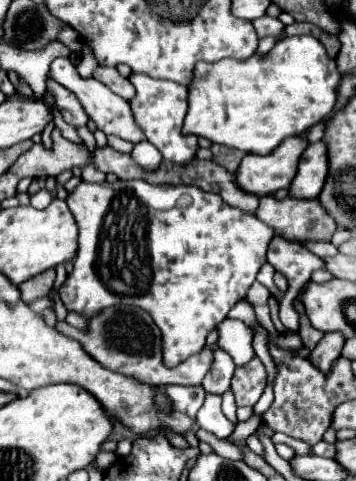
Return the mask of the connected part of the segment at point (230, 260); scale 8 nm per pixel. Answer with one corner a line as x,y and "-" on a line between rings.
118,179
114,183
86,183
82,181
70,195
68,195
68,207
80,227
80,237
78,237
78,253
76,253
76,269
66,277
64,285
60,287
60,299
64,303
64,307
68,311
74,311
82,317
90,315
98,315
100,311
104,311
106,307
118,305
118,303
126,303
126,305
140,305
144,311
148,311
154,319
154,323
160,327
162,331
162,359
166,367
176,367
180,365
184,359
188,359
194,353
200,353
206,345
206,335
216,327
216,323
220,323
220,319
224,319
228,315
228,311
246,297
250,285
256,279
256,273
260,271
260,267
266,263
266,249
268,249
268,241
272,241
274,231
264,225
258,217
254,217
252,213
240,211
238,207
232,207
228,203
224,203
220,199
220,195
214,193
206,193
200,191
198,187
192,185
152,185
144,179

